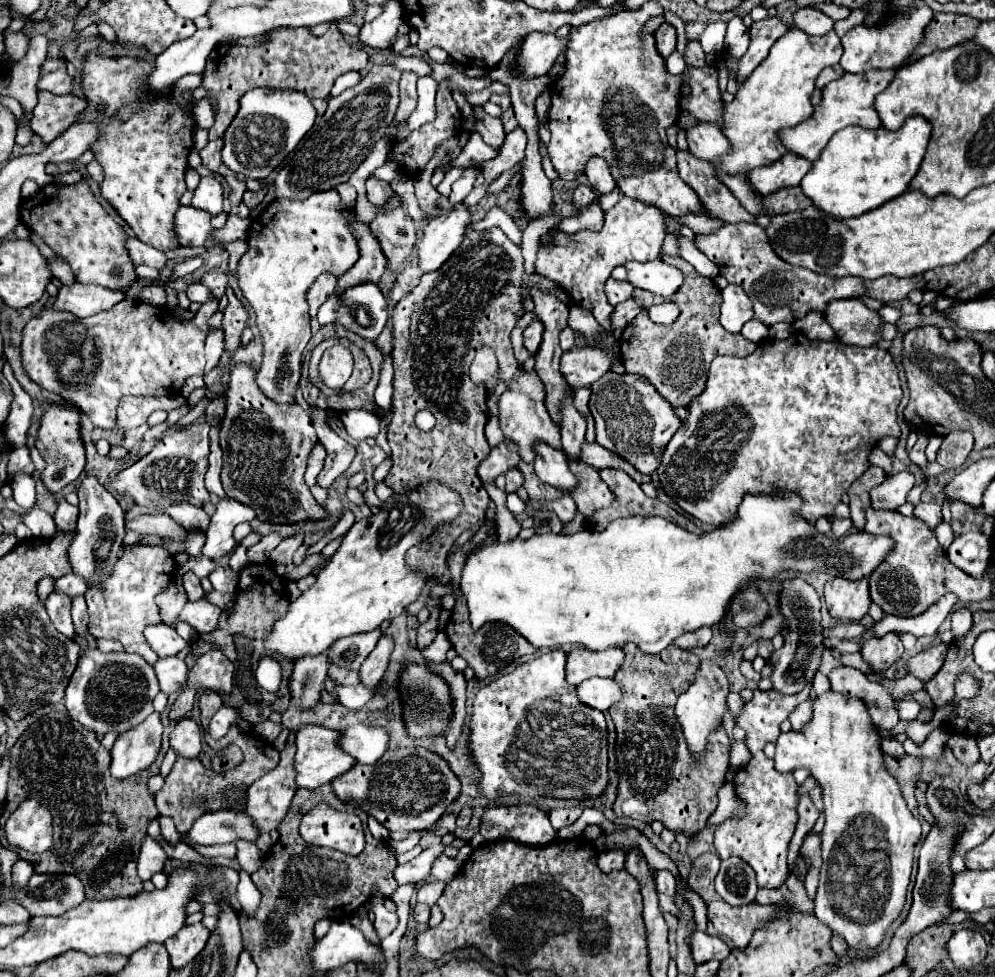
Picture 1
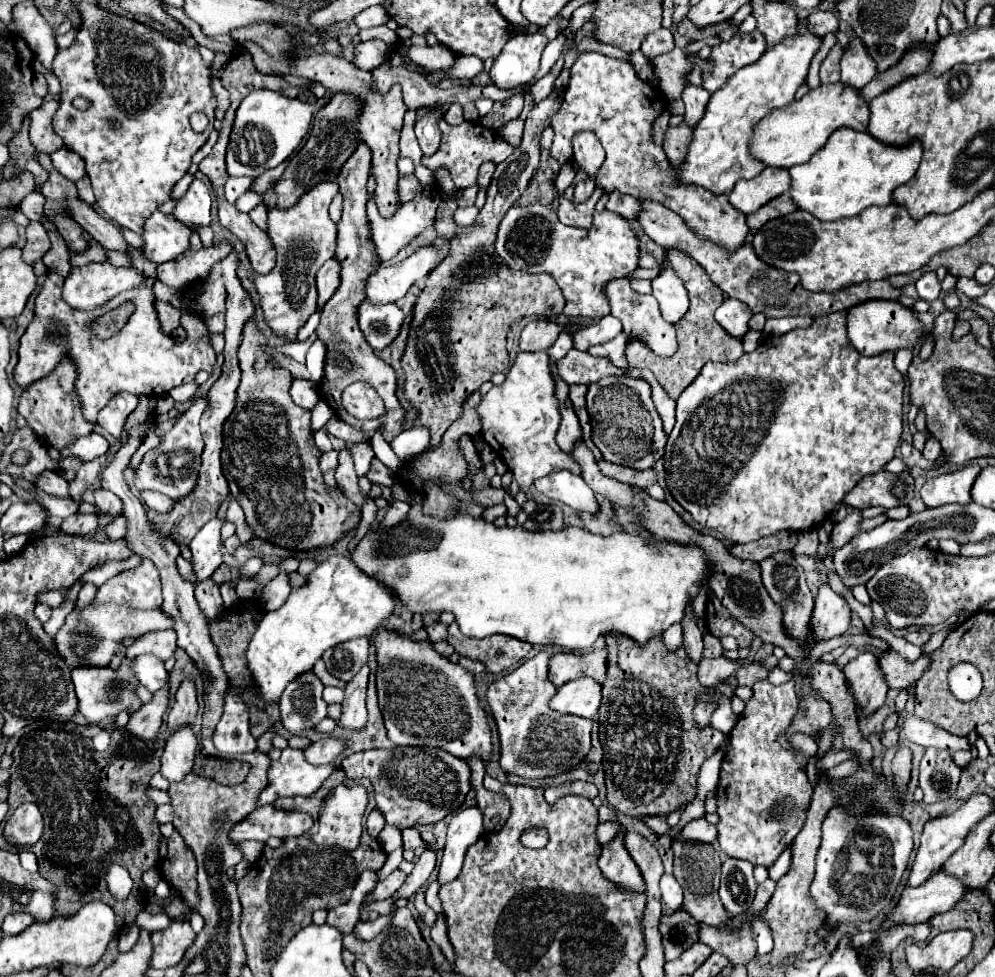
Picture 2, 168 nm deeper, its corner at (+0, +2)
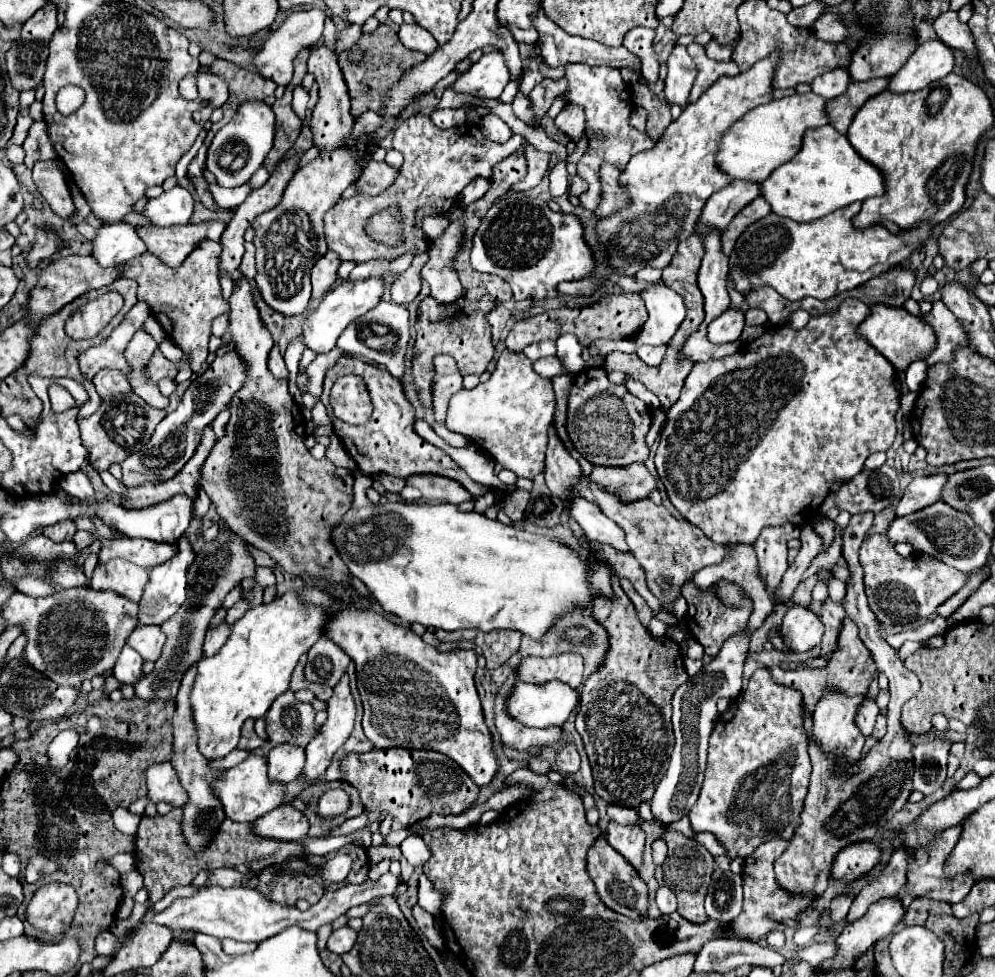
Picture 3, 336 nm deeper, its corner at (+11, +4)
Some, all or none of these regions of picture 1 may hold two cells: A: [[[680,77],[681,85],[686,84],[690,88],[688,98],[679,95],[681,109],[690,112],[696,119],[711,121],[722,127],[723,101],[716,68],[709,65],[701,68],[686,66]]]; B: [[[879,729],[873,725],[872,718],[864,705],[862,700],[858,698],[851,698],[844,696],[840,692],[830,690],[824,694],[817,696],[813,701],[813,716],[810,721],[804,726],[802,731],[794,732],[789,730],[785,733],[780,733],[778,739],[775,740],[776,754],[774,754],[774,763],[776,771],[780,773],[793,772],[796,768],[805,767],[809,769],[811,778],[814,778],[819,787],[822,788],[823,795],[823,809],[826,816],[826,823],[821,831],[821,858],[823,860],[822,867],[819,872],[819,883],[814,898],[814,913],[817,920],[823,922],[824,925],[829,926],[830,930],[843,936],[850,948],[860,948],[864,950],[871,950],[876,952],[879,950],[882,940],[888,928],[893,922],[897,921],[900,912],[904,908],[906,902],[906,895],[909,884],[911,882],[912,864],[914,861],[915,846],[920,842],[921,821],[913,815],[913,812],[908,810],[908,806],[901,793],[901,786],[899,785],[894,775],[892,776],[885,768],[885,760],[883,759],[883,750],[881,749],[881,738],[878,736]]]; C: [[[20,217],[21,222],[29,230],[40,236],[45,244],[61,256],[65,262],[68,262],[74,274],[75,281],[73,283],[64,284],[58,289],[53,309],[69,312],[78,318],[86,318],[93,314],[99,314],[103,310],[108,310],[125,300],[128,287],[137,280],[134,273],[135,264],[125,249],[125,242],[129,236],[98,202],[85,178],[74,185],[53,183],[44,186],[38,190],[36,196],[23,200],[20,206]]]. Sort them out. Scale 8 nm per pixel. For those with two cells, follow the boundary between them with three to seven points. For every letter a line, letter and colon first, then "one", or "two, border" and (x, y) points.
A: one
B: one
C: two, border (75, 281), (96, 283), (111, 289), (127, 287)

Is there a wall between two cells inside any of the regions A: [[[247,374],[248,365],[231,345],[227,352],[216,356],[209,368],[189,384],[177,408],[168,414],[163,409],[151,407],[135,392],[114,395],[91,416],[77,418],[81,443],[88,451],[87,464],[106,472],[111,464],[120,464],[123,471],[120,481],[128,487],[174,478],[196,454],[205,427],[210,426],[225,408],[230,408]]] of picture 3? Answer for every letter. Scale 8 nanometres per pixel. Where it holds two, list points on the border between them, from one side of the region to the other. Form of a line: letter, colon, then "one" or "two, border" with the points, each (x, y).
A: two, border (167, 415), (155, 425), (150, 439), (120, 464)

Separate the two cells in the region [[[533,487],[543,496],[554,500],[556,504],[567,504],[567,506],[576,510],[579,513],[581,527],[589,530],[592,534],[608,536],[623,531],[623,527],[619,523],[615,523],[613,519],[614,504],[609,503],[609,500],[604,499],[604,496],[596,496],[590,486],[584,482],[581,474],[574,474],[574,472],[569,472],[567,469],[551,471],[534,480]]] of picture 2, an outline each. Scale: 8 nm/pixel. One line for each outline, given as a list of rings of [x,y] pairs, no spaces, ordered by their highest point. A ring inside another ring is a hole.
[[[567,469],[551,471],[534,480],[533,487],[543,496],[554,500],[556,504],[567,504],[578,513],[599,512],[595,492],[584,482],[581,474],[574,474]]]
[[[596,496],[599,504],[599,512],[590,514],[586,511],[580,511],[579,517],[581,527],[589,530],[592,534],[608,536],[615,532],[623,531],[623,527],[619,523],[615,523],[613,507],[614,504],[609,503],[609,500],[604,499],[604,496]]]

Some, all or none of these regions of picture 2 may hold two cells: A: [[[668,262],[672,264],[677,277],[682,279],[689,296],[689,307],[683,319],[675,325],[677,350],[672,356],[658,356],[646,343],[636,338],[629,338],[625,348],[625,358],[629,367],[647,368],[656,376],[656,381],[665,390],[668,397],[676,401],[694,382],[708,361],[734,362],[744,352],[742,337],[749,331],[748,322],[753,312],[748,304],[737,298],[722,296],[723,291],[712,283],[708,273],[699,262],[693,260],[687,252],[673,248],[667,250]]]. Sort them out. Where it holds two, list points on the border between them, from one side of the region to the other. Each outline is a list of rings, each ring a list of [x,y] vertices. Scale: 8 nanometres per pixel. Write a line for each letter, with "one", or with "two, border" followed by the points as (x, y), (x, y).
A: two, border (725, 299), (714, 311), (715, 321), (728, 334), (741, 339)

